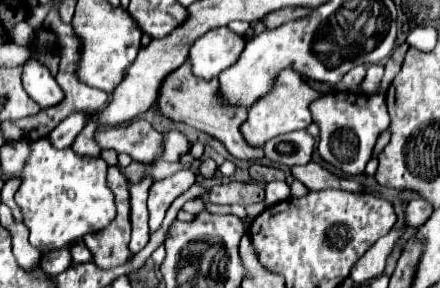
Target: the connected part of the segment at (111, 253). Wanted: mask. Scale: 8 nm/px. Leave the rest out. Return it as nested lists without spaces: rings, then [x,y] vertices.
[[[118,167],[108,169],[108,187],[112,187],[112,193],[116,195],[116,219],[106,229],[84,237],[84,245],[88,247],[88,251],[92,251],[92,261],[102,269],[118,267],[132,257],[128,251],[128,181]]]

